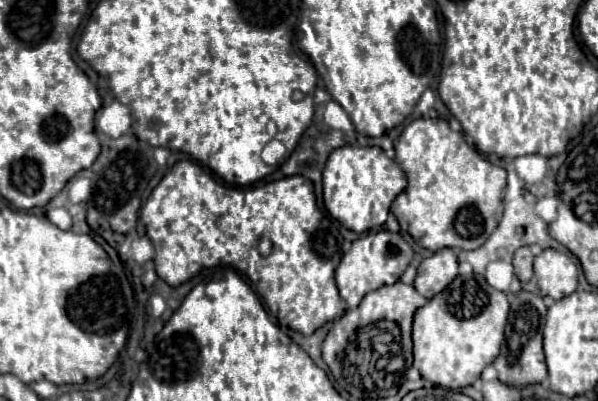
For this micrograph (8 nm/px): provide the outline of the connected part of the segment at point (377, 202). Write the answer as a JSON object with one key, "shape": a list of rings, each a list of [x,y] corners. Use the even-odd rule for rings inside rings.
{"shape":[[[342,146],[336,148],[322,172],[324,182],[324,208],[344,228],[358,234],[372,228],[380,228],[386,222],[392,200],[406,188],[406,176],[394,160],[390,160],[382,148],[376,146]]]}

